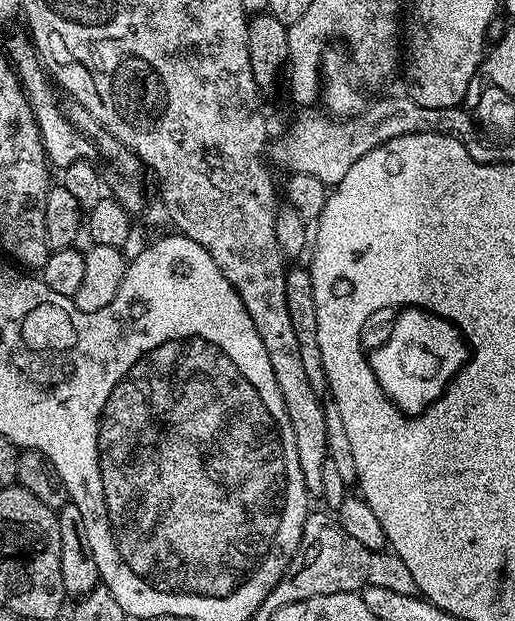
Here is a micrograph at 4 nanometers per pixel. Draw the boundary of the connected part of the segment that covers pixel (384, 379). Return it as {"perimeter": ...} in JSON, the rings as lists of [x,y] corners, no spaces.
{"perimeter":[[[410,307],[398,315],[401,316],[394,321],[385,344],[371,351],[368,360],[389,400],[404,415],[421,415],[445,392],[457,372],[468,364],[471,352],[461,330],[438,315],[420,307]]]}

